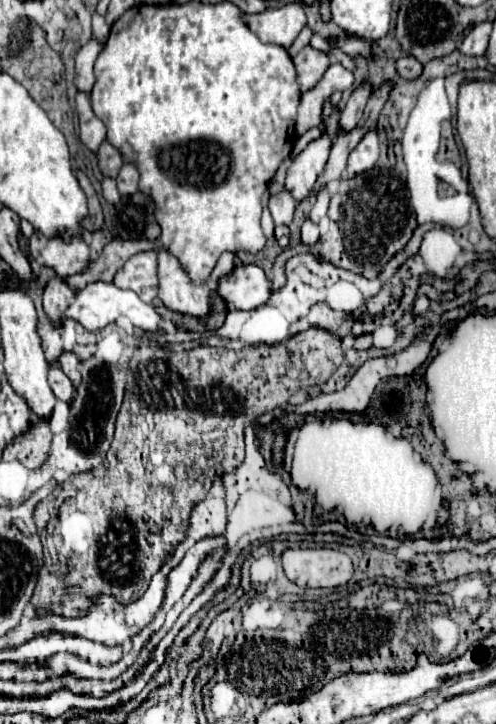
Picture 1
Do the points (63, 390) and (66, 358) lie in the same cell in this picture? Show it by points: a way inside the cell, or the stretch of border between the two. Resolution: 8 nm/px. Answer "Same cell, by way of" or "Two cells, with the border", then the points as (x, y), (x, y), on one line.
Two cells, with the border (58, 362), (63, 373), (69, 377), (73, 382), (74, 388), (76, 388)

